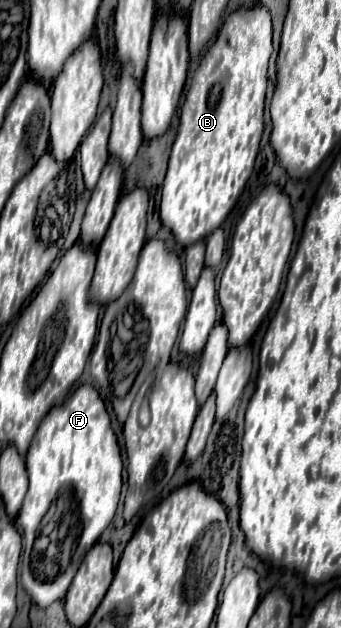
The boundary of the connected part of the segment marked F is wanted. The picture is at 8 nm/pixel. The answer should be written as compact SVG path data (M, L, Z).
M92 385L78 387L66 401L58 407L52 407L50 413L40 423L34 441L26 455L26 469L30 477L30 489L24 499L22 511L18 515L18 523L22 527L22 559L20 559L20 577L26 593L38 607L48 607L54 601L64 599L72 581L50 581L40 583L32 577L32 569L28 569L28 557L32 551L32 541L36 539L36 529L44 513L50 509L52 501L56 501L56 493L64 485L72 485L82 499L82 517L84 517L84 553L72 555L72 573L76 573L82 557L88 549L98 541L102 531L114 519L120 491L122 491L122 455L116 443L116 435L110 427L110 417L100 399L98 391Z

